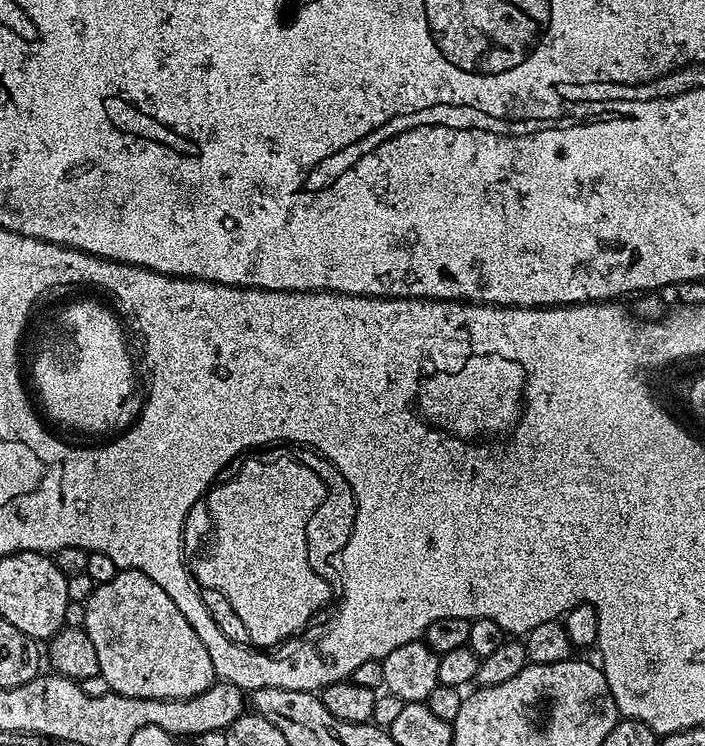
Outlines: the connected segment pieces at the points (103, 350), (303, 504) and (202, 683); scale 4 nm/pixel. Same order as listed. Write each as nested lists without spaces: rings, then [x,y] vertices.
[[[76,300],[73,302],[73,304],[68,304],[65,306],[65,308],[60,308],[57,310],[56,313],[53,314],[52,321],[50,321],[49,324],[45,326],[44,333],[42,333],[40,336],[40,345],[38,345],[36,348],[36,357],[34,357],[32,360],[32,380],[31,380],[31,376],[30,376],[30,384],[31,384],[31,387],[32,387],[32,384],[34,387],[36,387],[36,392],[38,395],[40,395],[40,404],[41,405],[39,404],[39,407],[41,409],[43,409],[42,407],[44,407],[45,410],[48,411],[49,417],[47,416],[47,419],[49,421],[51,421],[50,419],[57,420],[58,423],[65,424],[66,427],[73,428],[73,430],[76,432],[112,432],[112,433],[108,433],[108,434],[116,434],[116,433],[119,433],[121,430],[127,429],[129,427],[129,425],[131,425],[133,423],[133,421],[135,421],[136,417],[140,415],[141,405],[138,403],[138,400],[137,400],[137,404],[136,404],[136,396],[135,396],[136,372],[134,369],[132,369],[132,356],[130,353],[128,353],[128,344],[126,341],[124,341],[123,330],[120,329],[120,320],[118,317],[115,316],[114,313],[111,312],[110,309],[103,308],[103,306],[100,305],[99,302],[96,300]]]
[[[283,447],[253,451],[229,480],[221,479],[208,489],[206,501],[212,519],[210,543],[203,554],[195,557],[190,568],[201,589],[217,592],[232,607],[237,622],[252,639],[249,641],[261,650],[275,649],[275,644],[283,640],[291,641],[313,623],[312,615],[322,611],[332,600],[333,585],[310,566],[306,554],[306,522],[310,522],[310,514],[324,501],[324,483],[311,463],[303,464],[298,457],[280,448]]]
[[[121,569],[108,583],[95,585],[85,601],[84,630],[97,651],[99,677],[109,691],[143,700],[188,700],[215,683],[214,666],[206,646],[178,606],[152,578],[141,571]]]

